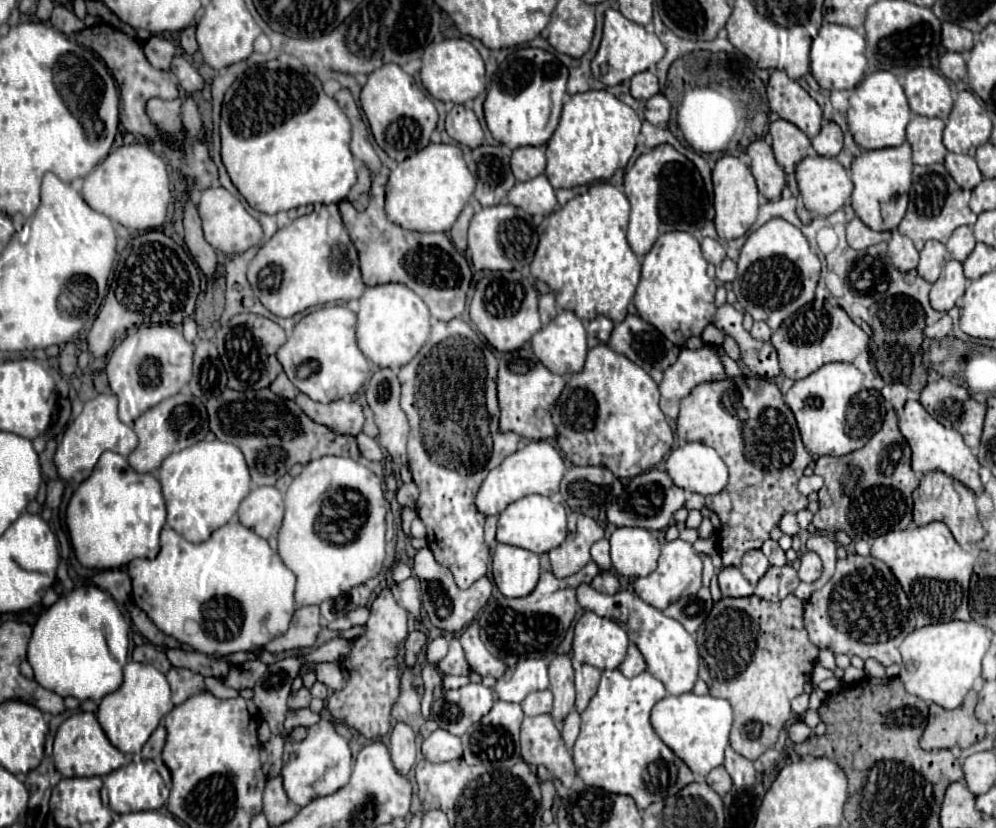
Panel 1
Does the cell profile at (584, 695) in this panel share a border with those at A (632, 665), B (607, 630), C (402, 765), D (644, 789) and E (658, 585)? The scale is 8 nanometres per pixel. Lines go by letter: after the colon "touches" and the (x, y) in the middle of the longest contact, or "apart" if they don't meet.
A: apart
B: touches (590, 664)
C: apart
D: touches (594, 693)
E: apart

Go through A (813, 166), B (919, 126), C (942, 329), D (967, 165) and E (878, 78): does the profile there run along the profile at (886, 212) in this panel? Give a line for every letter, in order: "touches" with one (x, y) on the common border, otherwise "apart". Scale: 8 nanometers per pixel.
A: touches (852, 182)
B: touches (912, 152)
C: apart
D: apart
E: touches (891, 146)

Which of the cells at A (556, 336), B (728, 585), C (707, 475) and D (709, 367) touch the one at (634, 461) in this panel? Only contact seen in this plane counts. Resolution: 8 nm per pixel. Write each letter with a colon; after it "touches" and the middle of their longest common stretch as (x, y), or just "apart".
A: touches (584, 364)
B: apart
C: touches (669, 452)
D: touches (659, 404)

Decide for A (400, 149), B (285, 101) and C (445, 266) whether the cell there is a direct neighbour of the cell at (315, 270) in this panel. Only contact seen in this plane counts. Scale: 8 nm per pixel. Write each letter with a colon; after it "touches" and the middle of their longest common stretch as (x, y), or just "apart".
A: apart
B: touches (324, 204)
C: touches (353, 244)

